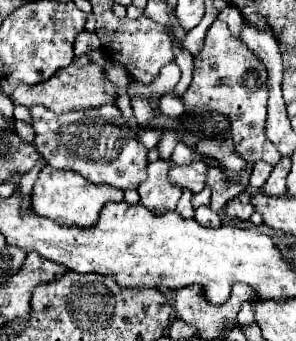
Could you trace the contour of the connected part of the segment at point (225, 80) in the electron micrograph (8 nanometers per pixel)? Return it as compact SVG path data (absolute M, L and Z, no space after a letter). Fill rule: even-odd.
M216 20L204 38L204 48L194 56L192 84L182 96L186 112L214 110L226 114L232 122L232 140L234 152L242 156L248 164L264 160L272 166L280 162L280 152L266 138L268 76L264 64L244 46L240 38L234 38L228 30L228 24Z

